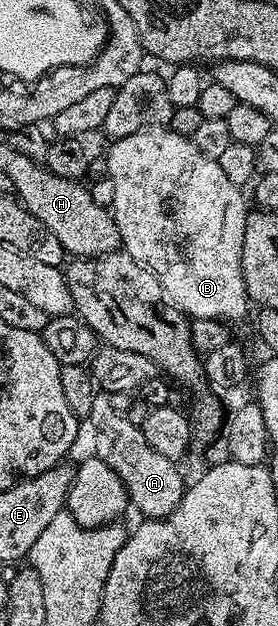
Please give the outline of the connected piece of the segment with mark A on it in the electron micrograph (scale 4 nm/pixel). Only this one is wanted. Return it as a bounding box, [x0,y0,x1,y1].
[89,394,185,518]

